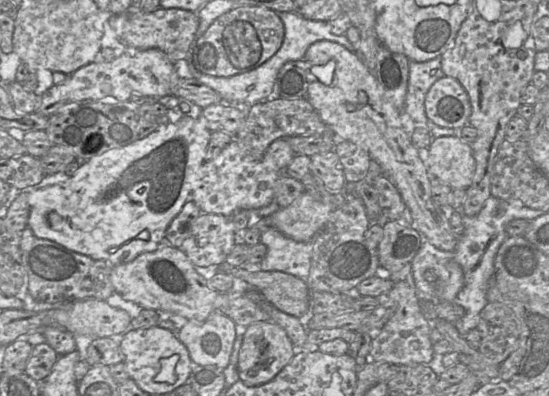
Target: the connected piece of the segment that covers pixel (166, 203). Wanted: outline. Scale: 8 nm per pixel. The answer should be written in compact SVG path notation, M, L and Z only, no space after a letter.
M185 114L178 122L165 123L141 140L135 141L124 147L108 150L100 155L92 157L81 164L73 175L66 175L64 172L59 172L45 176L39 184L21 190L27 192L30 206L28 227L42 239L59 242L76 252L83 253L101 262L109 263L114 267L125 265L135 259L141 258L145 254L160 248L165 243L171 242L171 222L180 213L185 203L188 200L192 200L195 196L195 189L201 177L201 165L205 159L210 135L211 131L203 124L201 117L192 118Z

